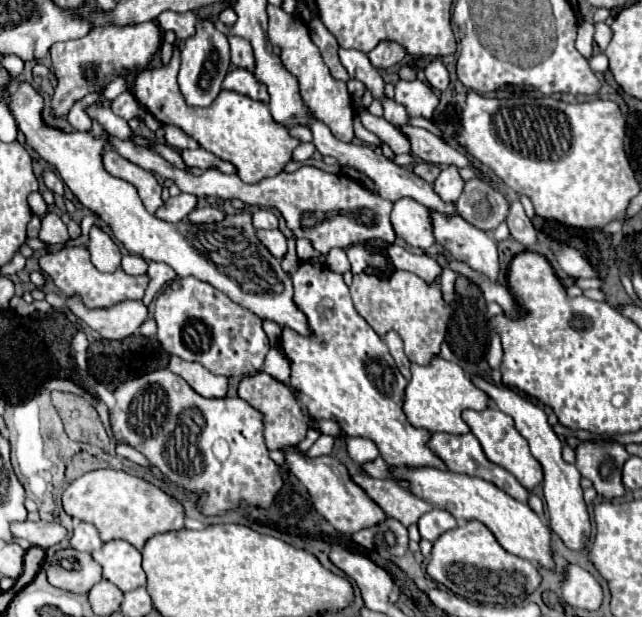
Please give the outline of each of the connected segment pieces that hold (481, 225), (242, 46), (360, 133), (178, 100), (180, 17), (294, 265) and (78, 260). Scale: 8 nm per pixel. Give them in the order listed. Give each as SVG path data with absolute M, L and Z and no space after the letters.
M479 178L465 182L463 194L457 200L457 212L469 224L483 232L493 232L509 214L509 204L505 196L493 190Z
M227 36L227 40L231 46L231 64L253 70L253 48L249 48L249 42L239 36Z
M356 114L354 117L353 126L354 126L355 136L361 139L362 141L364 141L365 143L374 145L376 147L378 147L383 143L377 136L375 136L375 134L366 130L363 127L358 114Z
M175 48L169 66L141 70L135 78L135 98L161 122L179 126L185 134L199 142L201 148L215 156L229 160L237 166L239 178L247 184L259 184L263 178L277 176L291 160L293 150L301 140L289 136L287 128L281 128L269 112L269 106L255 102L243 94L221 90L209 108L189 108L177 86L179 72L179 50Z
M161 12L157 18L161 30L173 30L177 40L187 40L189 36L193 36L193 32L197 30L197 24L201 22L201 16L197 16L195 12Z
M289 238L289 250L287 250L287 254L283 256L283 260L281 260L281 268L283 268L287 274L293 274L293 272L299 268L299 264L301 264L301 260L299 260L297 254L295 254L295 238Z
M65 248L57 254L43 254L39 258L39 268L47 280L51 280L61 294L65 296L79 296L87 308L111 308L123 300L141 300L147 288L147 276L131 276L125 274L121 268L111 274L99 272L89 258L87 248Z

